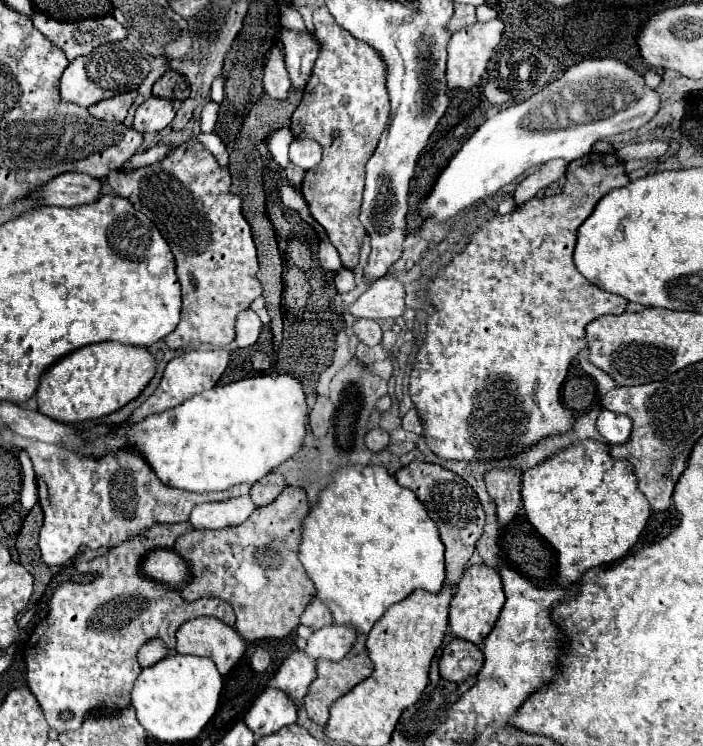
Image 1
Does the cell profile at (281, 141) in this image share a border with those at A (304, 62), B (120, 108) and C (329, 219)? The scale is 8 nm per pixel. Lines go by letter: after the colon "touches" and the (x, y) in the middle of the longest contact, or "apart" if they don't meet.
A: apart
B: apart
C: touches (291, 133)

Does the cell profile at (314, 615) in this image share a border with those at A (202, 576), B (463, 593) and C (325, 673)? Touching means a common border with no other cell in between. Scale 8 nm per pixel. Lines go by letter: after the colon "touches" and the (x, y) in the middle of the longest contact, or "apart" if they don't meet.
A: touches (304, 609)
B: apart
C: apart

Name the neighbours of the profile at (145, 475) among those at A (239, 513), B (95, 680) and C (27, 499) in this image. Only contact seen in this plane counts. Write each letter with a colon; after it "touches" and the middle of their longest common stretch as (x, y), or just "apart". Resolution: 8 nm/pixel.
A: touches (216, 501)
B: touches (148, 529)
C: touches (35, 474)

